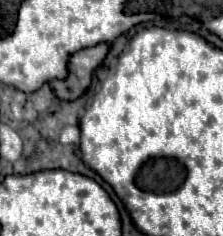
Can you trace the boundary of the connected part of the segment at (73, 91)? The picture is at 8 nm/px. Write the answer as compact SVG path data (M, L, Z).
M105 42L79 50L69 58L69 76L65 80L51 80L49 86L61 100L75 100L79 98L87 86L91 84L91 72L103 62L109 46Z

